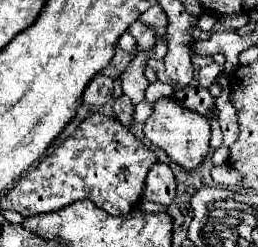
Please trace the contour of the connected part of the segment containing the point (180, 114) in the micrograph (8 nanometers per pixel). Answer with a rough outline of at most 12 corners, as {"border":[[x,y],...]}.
{"border":[[173,98],[143,124],[153,146],[193,172],[209,152],[205,116]]}

